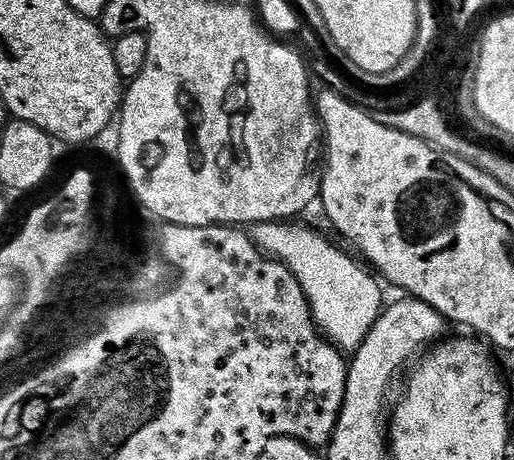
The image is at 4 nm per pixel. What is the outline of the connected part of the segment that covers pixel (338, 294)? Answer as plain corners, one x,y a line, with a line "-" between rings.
270,220
253,224
250,235
257,248
282,261
298,278
312,307
312,318
316,321
317,329
337,348
355,350
380,315
381,281
351,251
343,252
314,229
292,223
296,222

